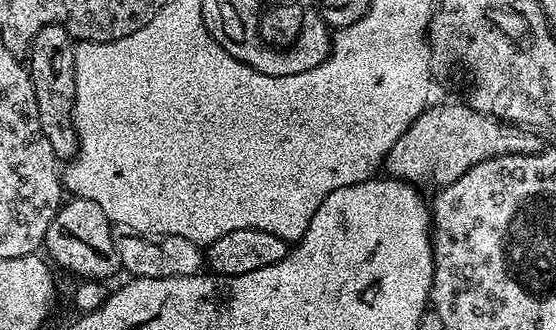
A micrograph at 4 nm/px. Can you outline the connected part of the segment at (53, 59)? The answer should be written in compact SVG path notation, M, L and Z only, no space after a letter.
M63 24L47 26L34 36L30 53L26 58L28 74L34 84L34 96L38 100L38 120L50 148L54 148L57 159L71 160L76 157L76 125L72 119L72 109L76 99L74 80L74 52L76 46Z

